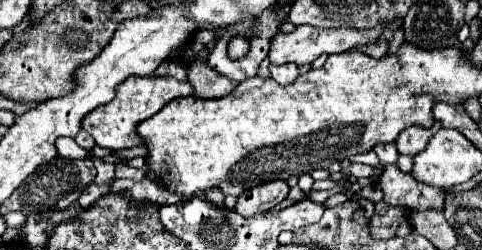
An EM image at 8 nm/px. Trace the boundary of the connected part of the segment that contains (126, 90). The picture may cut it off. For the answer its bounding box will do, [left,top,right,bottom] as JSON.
[82,77,194,151]

